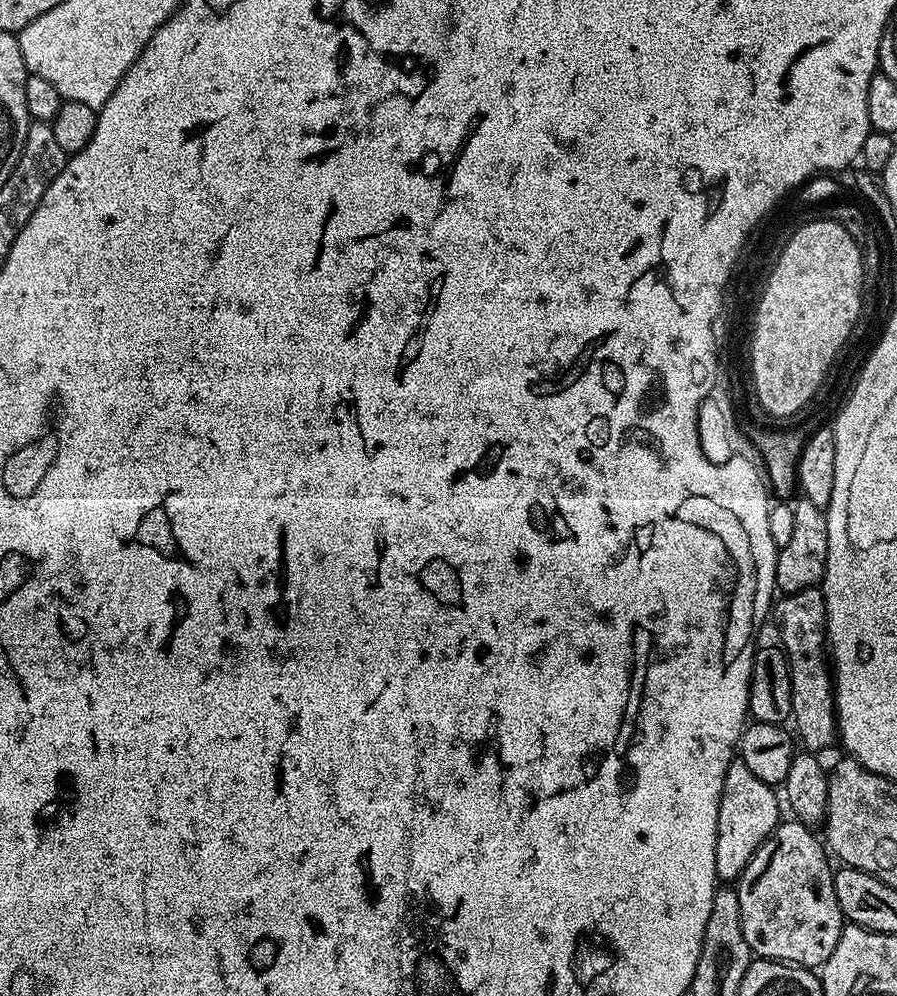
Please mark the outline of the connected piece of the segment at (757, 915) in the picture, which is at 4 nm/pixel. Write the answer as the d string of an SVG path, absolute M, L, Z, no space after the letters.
M795 818L777 824L766 842L758 846L754 858L750 858L735 889L742 910L742 934L746 934L746 942L753 953L766 960L781 960L784 964L798 964L801 968L816 970L826 958L830 958L830 954L834 954L834 946L838 946L846 921L834 894L834 868L828 865L829 853L817 833L815 836L812 832L815 831L809 825L801 824Z

